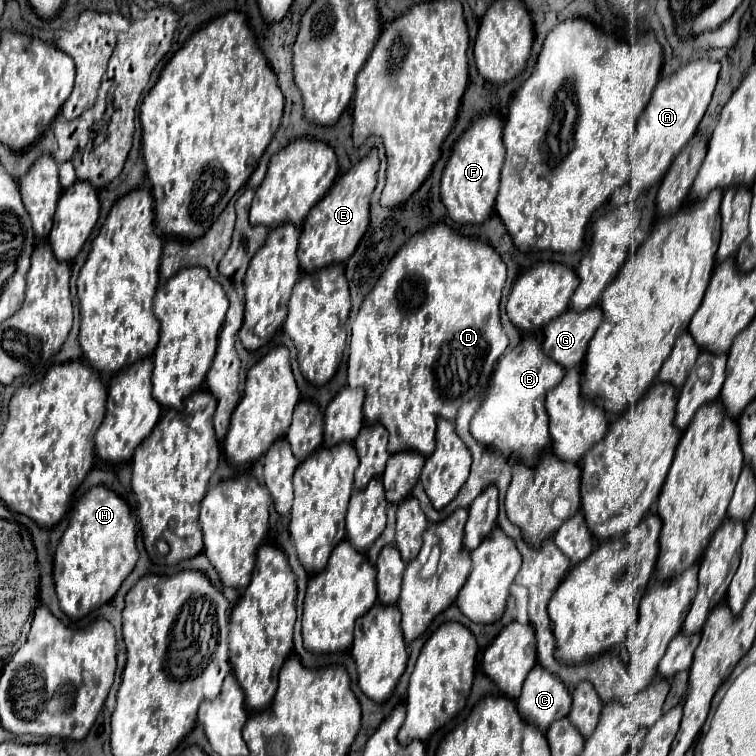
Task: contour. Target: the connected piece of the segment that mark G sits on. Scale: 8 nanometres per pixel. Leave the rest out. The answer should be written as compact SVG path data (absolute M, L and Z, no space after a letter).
M591 307L587 311L567 309L561 317L545 327L543 353L565 369L581 367L587 345L603 321L603 311Z

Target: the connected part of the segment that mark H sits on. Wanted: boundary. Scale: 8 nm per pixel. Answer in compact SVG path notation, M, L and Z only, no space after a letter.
M103 485L89 489L75 503L69 527L55 551L53 579L61 611L77 621L93 609L109 603L123 579L133 571L137 559L137 517L129 505L115 491Z

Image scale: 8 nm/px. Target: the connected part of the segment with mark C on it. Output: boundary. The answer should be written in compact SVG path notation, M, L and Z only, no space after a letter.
M535 665L525 679L523 693L517 699L517 709L525 721L533 721L533 725L545 733L553 721L569 715L571 695L557 675Z

